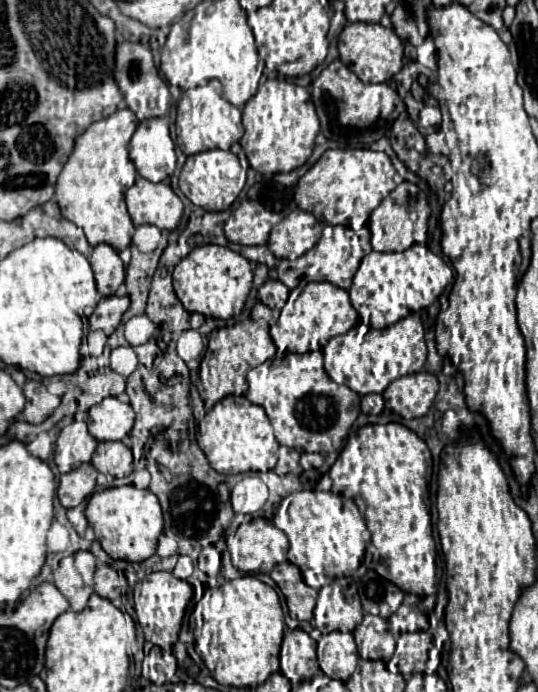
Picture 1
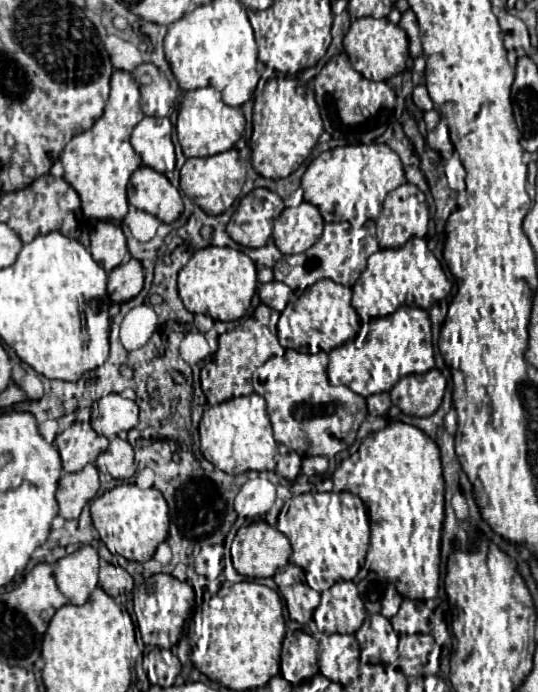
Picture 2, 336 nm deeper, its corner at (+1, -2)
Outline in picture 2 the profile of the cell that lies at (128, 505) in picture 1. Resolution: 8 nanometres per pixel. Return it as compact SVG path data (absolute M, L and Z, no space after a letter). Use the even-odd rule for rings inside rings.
M121 484L97 496L91 502L91 518L109 552L121 554L123 558L135 562L151 560L157 546L167 538L169 532L169 510L161 492L155 488L141 490L135 484Z

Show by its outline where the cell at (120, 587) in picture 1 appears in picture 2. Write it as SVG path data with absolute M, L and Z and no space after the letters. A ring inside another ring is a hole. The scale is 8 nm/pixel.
M101 560L101 570L99 570L99 586L109 594L109 596L119 596L125 594L133 588L133 578L121 568L113 566L105 560Z

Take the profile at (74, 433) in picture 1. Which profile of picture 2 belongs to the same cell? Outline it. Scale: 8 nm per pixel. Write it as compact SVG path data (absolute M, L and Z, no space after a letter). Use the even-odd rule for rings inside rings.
M73 422L55 438L63 470L65 472L79 472L87 464L93 464L95 458L105 452L109 440L105 436L97 436L89 422Z

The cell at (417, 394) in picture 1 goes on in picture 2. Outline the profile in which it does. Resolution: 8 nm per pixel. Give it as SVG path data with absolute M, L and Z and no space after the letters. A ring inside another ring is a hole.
M429 370L421 376L405 376L391 388L393 404L409 416L431 416L445 394L447 380L439 370Z

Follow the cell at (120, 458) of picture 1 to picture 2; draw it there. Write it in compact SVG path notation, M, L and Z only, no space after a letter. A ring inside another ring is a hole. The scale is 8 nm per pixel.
M113 438L109 448L98 456L95 464L101 473L109 473L115 479L127 480L135 474L133 448L121 438Z

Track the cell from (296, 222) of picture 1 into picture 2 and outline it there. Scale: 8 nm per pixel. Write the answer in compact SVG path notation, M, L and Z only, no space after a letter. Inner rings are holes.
M301 202L297 208L285 208L273 224L273 240L283 254L309 250L319 240L321 232L323 218L309 202Z

